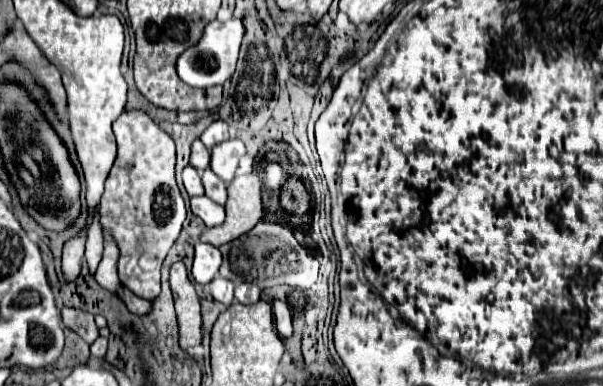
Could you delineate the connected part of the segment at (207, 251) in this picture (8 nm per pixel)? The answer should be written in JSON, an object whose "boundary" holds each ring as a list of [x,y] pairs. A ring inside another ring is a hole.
{"boundary":[[[197,243],[195,245],[195,259],[193,259],[193,277],[197,283],[205,285],[209,283],[221,267],[221,253],[217,247],[207,245],[207,243]]]}

